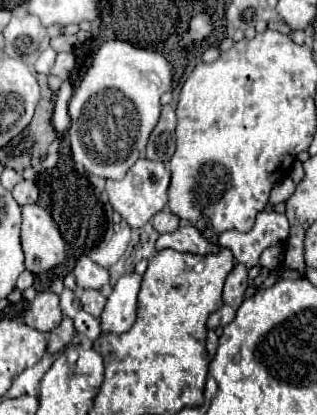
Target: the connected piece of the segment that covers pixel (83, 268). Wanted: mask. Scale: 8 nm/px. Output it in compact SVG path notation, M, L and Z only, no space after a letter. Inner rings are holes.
M86 255L76 261L72 273L76 277L76 285L82 289L100 289L108 285L108 271L96 265L94 261L90 261Z

